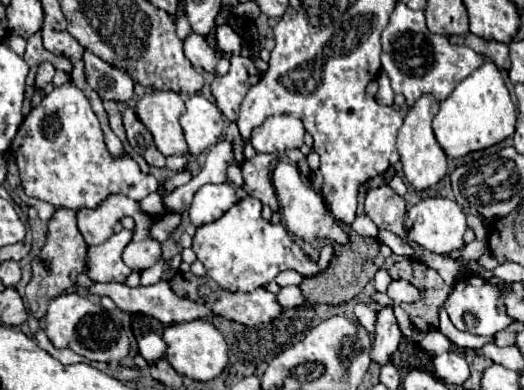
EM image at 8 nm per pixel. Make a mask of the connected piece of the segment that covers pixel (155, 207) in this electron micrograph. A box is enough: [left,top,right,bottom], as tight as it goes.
[139,193,165,219]

